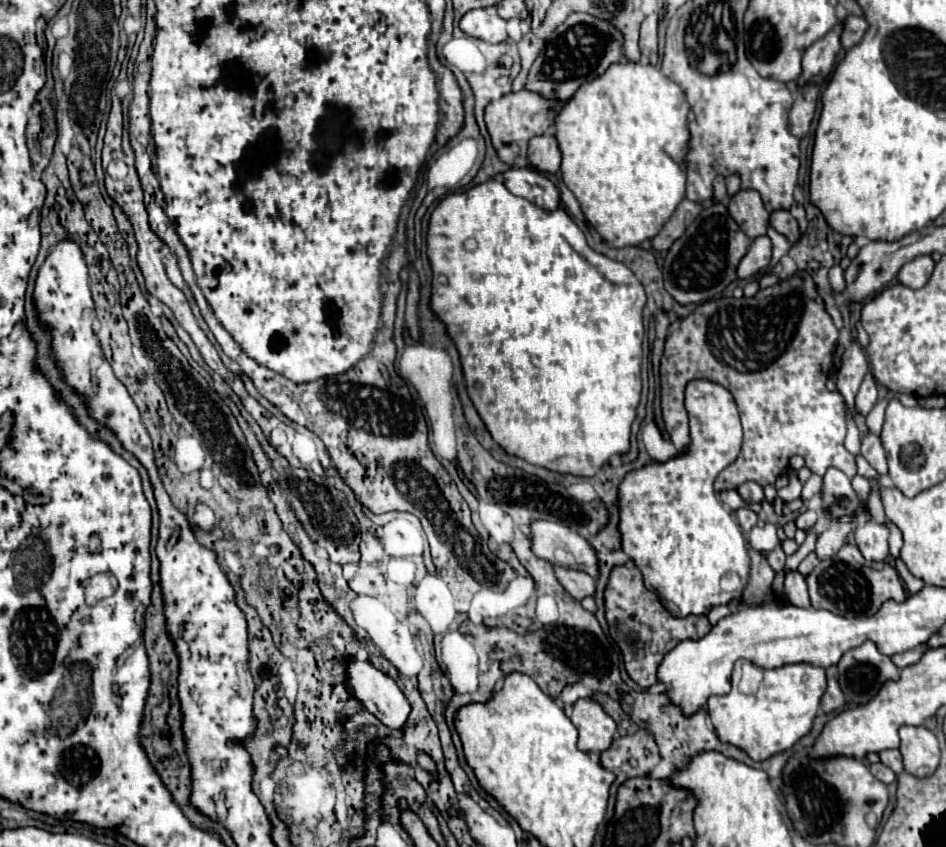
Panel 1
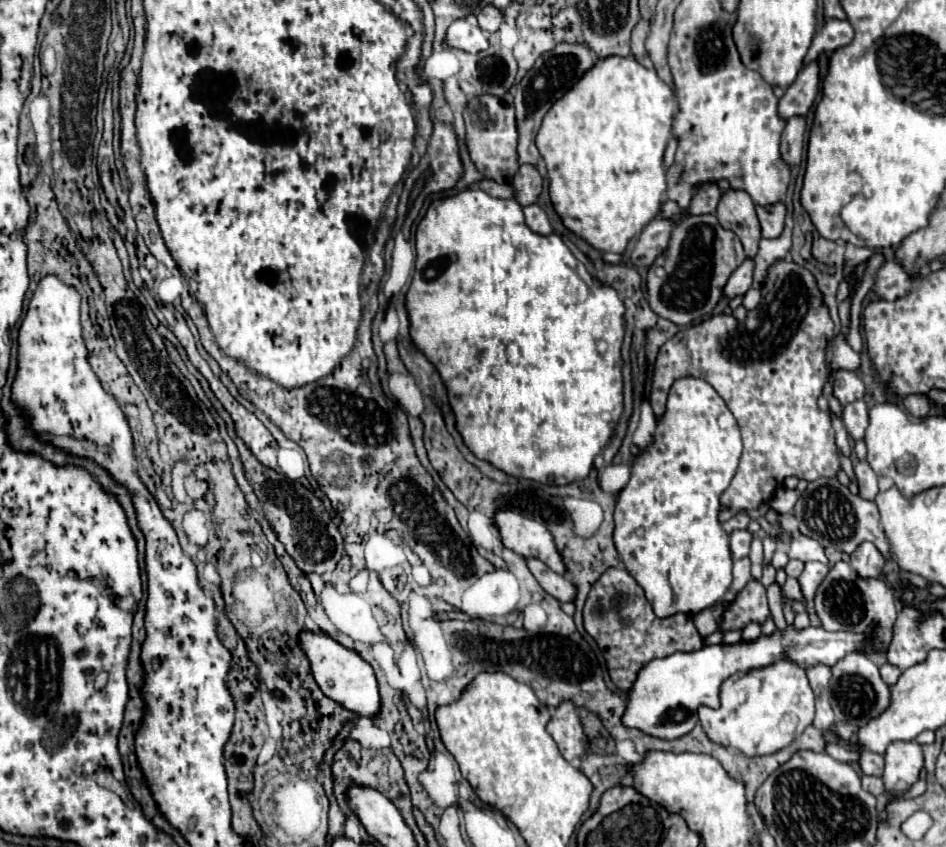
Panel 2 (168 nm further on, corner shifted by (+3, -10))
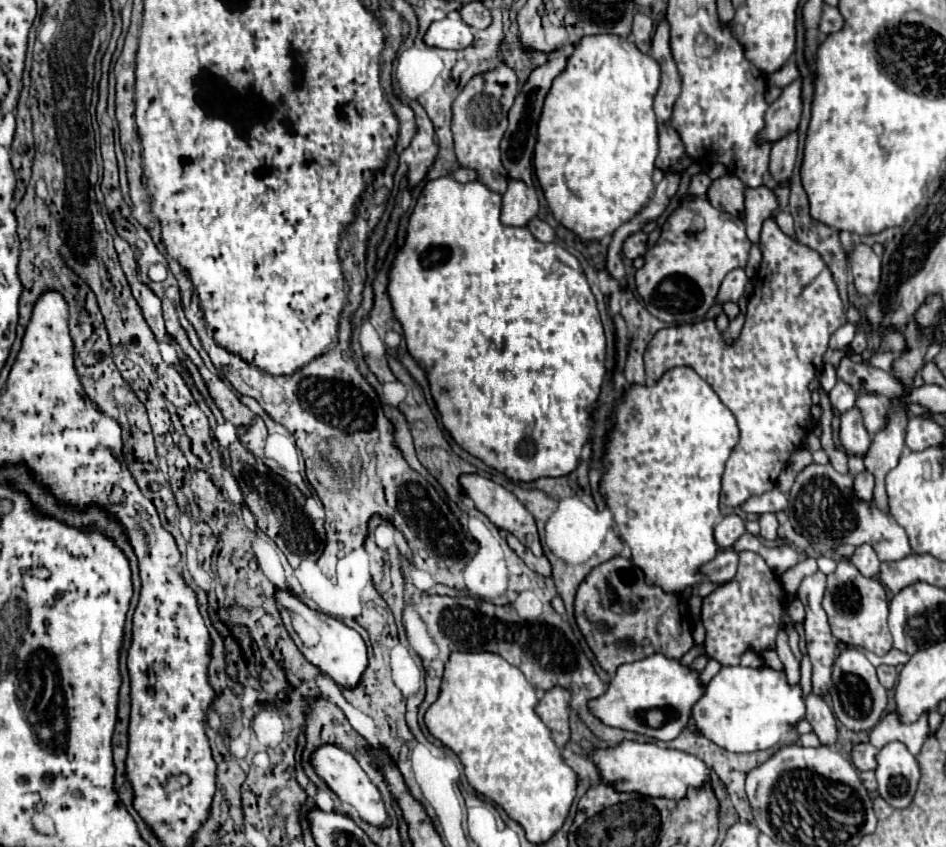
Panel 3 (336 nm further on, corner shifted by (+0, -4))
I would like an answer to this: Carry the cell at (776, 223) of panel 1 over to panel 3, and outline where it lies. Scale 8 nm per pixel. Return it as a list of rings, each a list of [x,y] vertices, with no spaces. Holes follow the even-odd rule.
[[[765,185],[761,187],[745,187],[745,225],[747,225],[747,237],[751,243],[759,241],[759,231],[765,219],[773,217],[777,209],[777,199],[771,189]]]

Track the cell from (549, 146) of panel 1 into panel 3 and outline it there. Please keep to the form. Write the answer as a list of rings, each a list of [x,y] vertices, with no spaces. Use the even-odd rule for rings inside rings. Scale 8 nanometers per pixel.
[[[509,181],[509,189],[501,195],[501,221],[511,227],[525,227],[539,211],[537,193],[523,181]]]

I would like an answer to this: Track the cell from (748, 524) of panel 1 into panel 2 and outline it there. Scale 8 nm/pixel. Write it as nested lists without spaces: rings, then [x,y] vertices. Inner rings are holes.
[[[732,531],[730,535],[730,549],[732,549],[732,557],[740,559],[746,557],[750,551],[750,541],[752,541],[752,533],[750,531]]]

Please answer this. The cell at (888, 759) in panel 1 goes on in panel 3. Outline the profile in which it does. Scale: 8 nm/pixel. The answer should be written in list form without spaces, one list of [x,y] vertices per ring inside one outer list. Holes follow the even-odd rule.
[[[857,743],[851,751],[851,761],[857,771],[869,771],[877,767],[875,755],[877,755],[877,749],[871,743]]]

